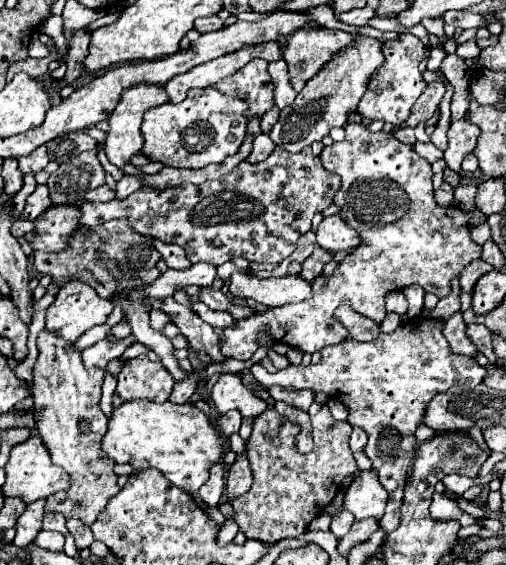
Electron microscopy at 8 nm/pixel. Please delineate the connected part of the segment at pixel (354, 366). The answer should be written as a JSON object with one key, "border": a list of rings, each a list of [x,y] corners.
{"border":[[[437,319],[405,321],[393,333],[381,333],[369,343],[345,339],[339,345],[323,347],[321,355],[317,365],[289,365],[273,375],[261,363],[253,363],[251,373],[263,387],[281,385],[289,389],[323,391],[349,409],[347,421],[369,435],[363,451],[389,493],[385,515],[379,521],[389,533],[399,525],[403,489],[417,453],[415,429],[423,423],[429,401],[453,385],[479,385],[485,377],[485,369],[479,367],[473,357],[451,353],[443,337],[443,321]]]}

